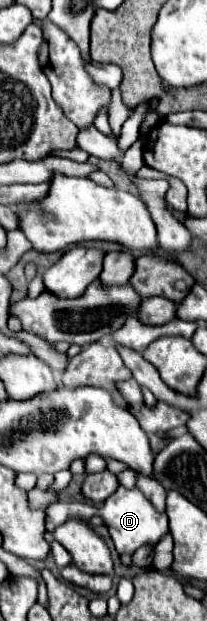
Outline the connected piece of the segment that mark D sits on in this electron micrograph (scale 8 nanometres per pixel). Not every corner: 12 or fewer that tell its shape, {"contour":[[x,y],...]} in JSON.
{"contour":[[120,486],[100,508],[118,554],[156,546],[168,516],[138,488]]}

